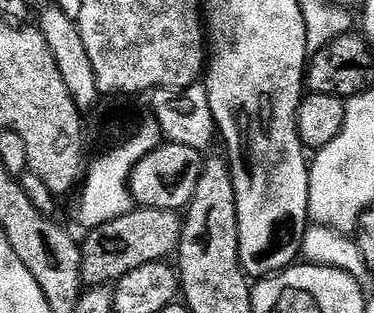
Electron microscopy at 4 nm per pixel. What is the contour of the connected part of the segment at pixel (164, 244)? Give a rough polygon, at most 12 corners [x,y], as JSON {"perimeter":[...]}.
{"perimeter":[[133,208],[79,243],[85,287],[106,286],[180,244],[174,210]]}

